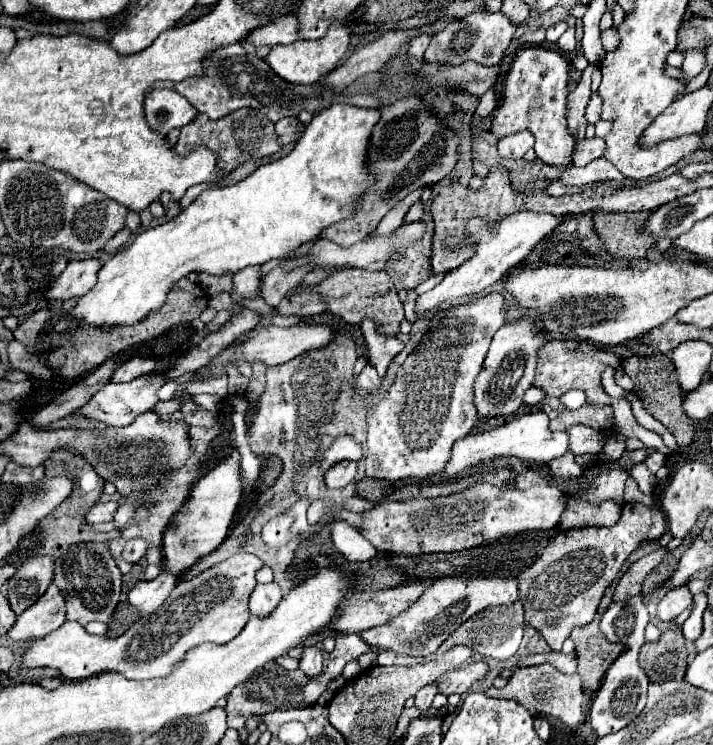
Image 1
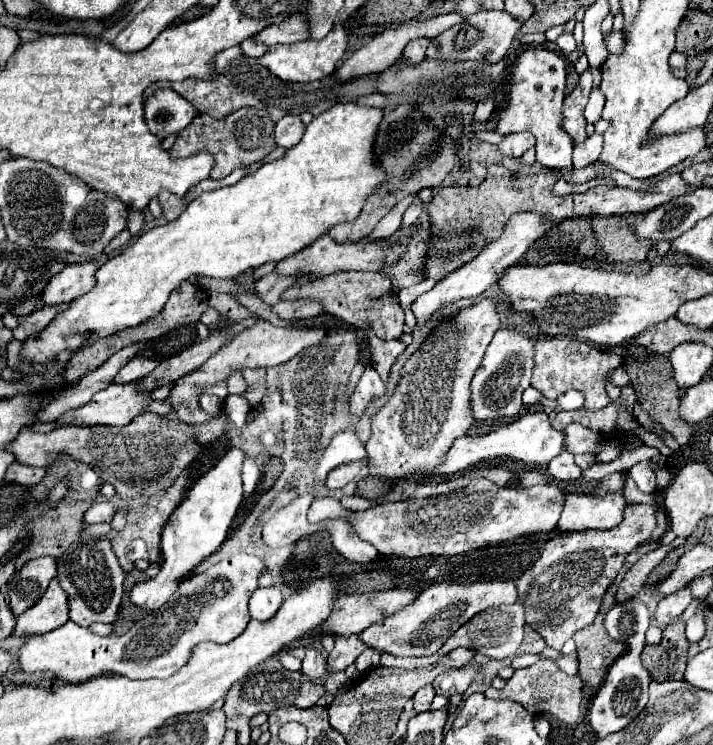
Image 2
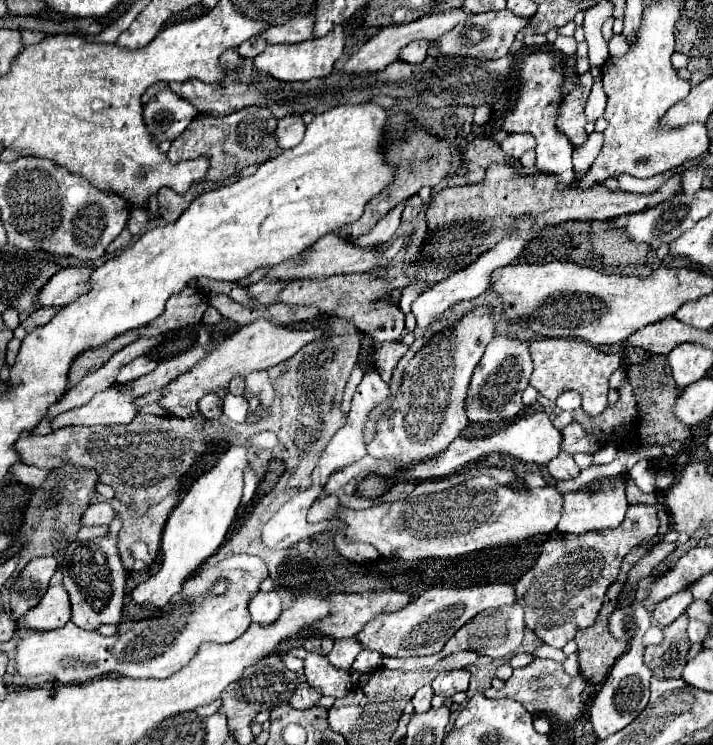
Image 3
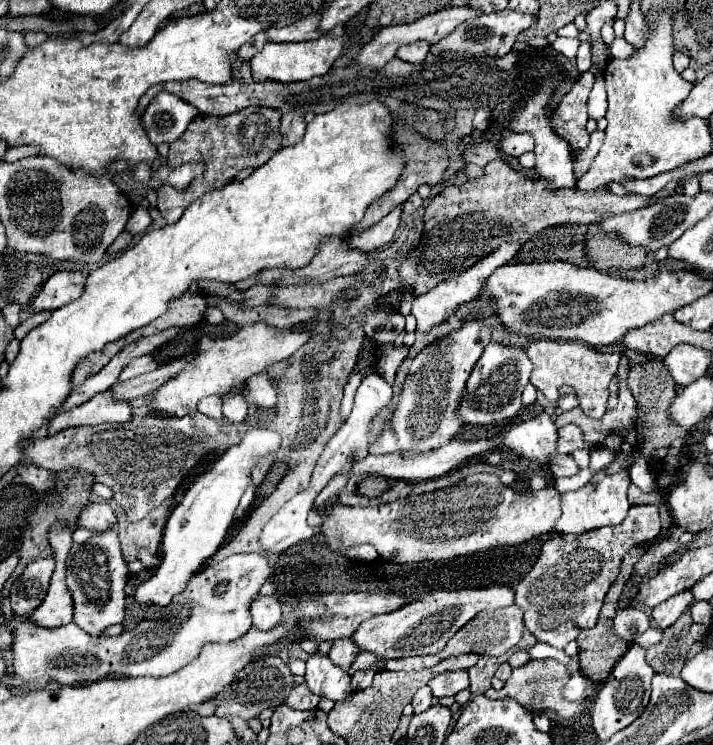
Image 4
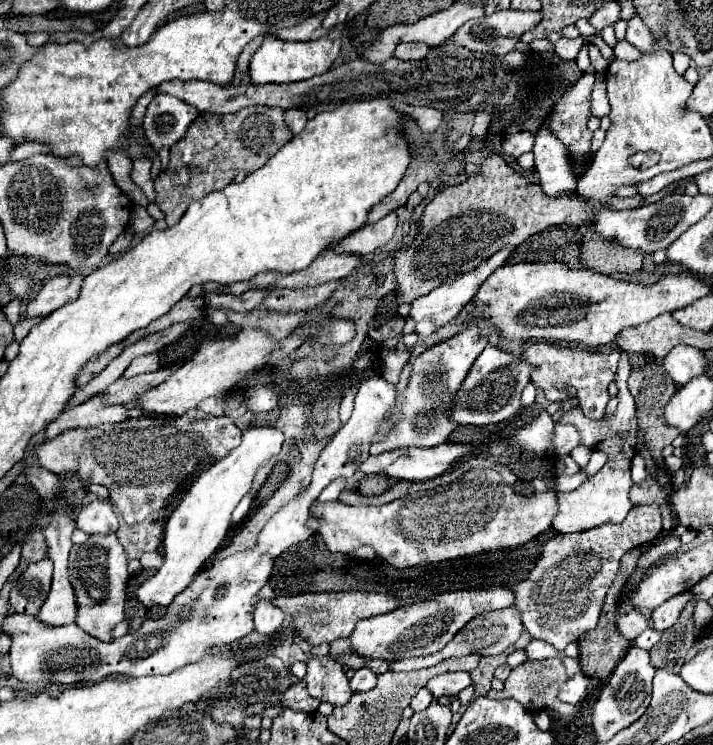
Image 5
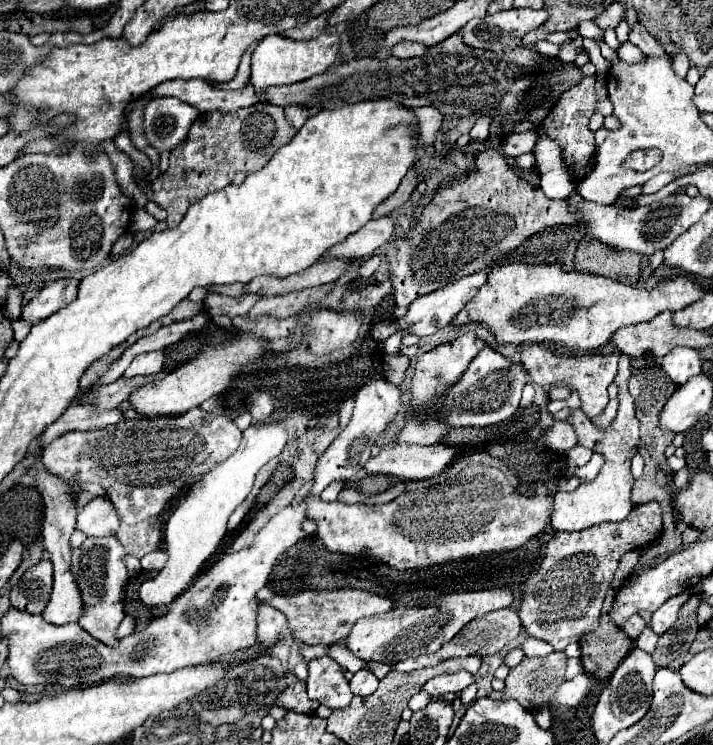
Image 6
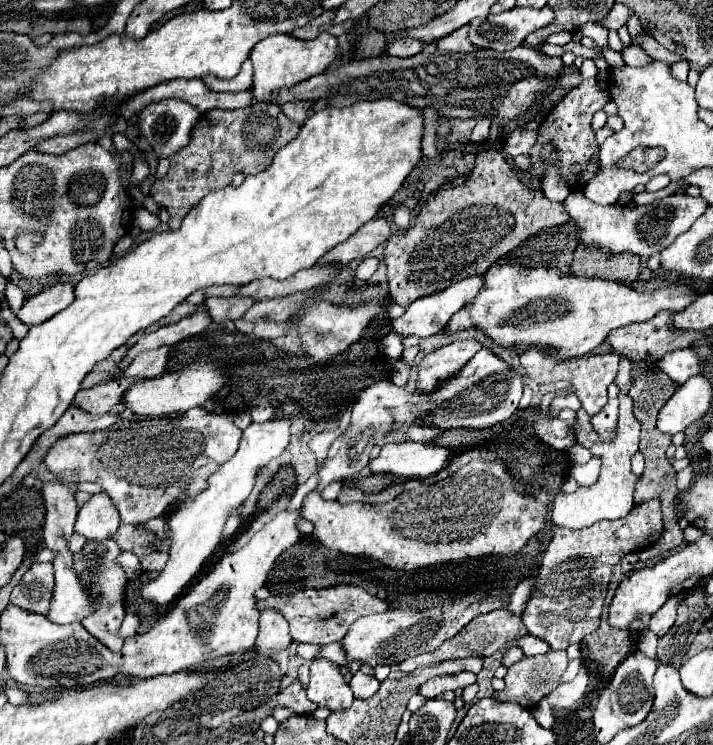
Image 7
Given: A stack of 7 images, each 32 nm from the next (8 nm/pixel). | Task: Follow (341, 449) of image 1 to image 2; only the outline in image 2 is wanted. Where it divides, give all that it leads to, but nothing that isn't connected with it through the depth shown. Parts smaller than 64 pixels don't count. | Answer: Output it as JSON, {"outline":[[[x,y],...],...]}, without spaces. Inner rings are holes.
{"outline":[[[344,430],[340,434],[336,434],[336,438],[332,438],[330,446],[326,448],[326,452],[322,454],[318,468],[316,468],[316,478],[318,480],[326,480],[326,474],[340,466],[340,464],[348,464],[348,462],[356,462],[362,460],[364,448],[362,442],[356,438],[354,430]]]}

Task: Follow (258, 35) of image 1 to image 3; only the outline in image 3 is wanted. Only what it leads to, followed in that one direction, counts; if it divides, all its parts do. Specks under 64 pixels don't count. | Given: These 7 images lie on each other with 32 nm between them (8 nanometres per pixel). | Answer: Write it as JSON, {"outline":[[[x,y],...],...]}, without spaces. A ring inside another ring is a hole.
{"outline":[[[298,16],[288,20],[282,26],[270,26],[262,32],[262,38],[266,44],[292,44],[292,42],[304,42],[312,38],[312,16]]]}

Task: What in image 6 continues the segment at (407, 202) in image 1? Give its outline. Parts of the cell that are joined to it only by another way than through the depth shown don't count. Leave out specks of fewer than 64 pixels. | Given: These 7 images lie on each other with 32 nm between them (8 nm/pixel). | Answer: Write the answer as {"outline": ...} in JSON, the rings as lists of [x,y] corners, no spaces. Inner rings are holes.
{"outline":[[[384,216],[380,220],[370,220],[360,230],[356,230],[352,236],[342,240],[340,244],[332,246],[326,256],[338,256],[338,258],[366,258],[372,256],[372,252],[384,244],[390,242],[396,226],[396,216]]]}

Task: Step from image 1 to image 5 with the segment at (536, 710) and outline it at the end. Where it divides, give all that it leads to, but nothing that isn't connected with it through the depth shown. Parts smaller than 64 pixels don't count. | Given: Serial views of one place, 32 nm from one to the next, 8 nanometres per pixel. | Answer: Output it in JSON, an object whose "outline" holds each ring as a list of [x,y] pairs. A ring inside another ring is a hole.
{"outline":[[[546,658],[546,660],[528,660],[520,666],[516,666],[506,684],[504,684],[504,690],[496,692],[496,690],[490,690],[488,692],[488,698],[514,698],[518,700],[524,708],[528,710],[538,710],[538,708],[550,708],[550,710],[556,710],[558,714],[562,716],[570,716],[570,714],[576,714],[578,712],[578,706],[574,704],[564,704],[560,698],[558,698],[558,692],[562,688],[562,684],[568,680],[566,676],[566,668],[564,664],[558,660],[558,658]]]}

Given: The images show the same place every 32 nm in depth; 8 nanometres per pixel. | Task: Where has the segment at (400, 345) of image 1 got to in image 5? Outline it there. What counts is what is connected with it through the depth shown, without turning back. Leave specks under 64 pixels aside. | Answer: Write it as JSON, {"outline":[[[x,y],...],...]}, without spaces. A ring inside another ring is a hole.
{"outline":[[[399,349],[384,350],[382,352],[382,378],[390,380],[392,384],[398,382],[398,374],[409,360],[409,353]]]}

